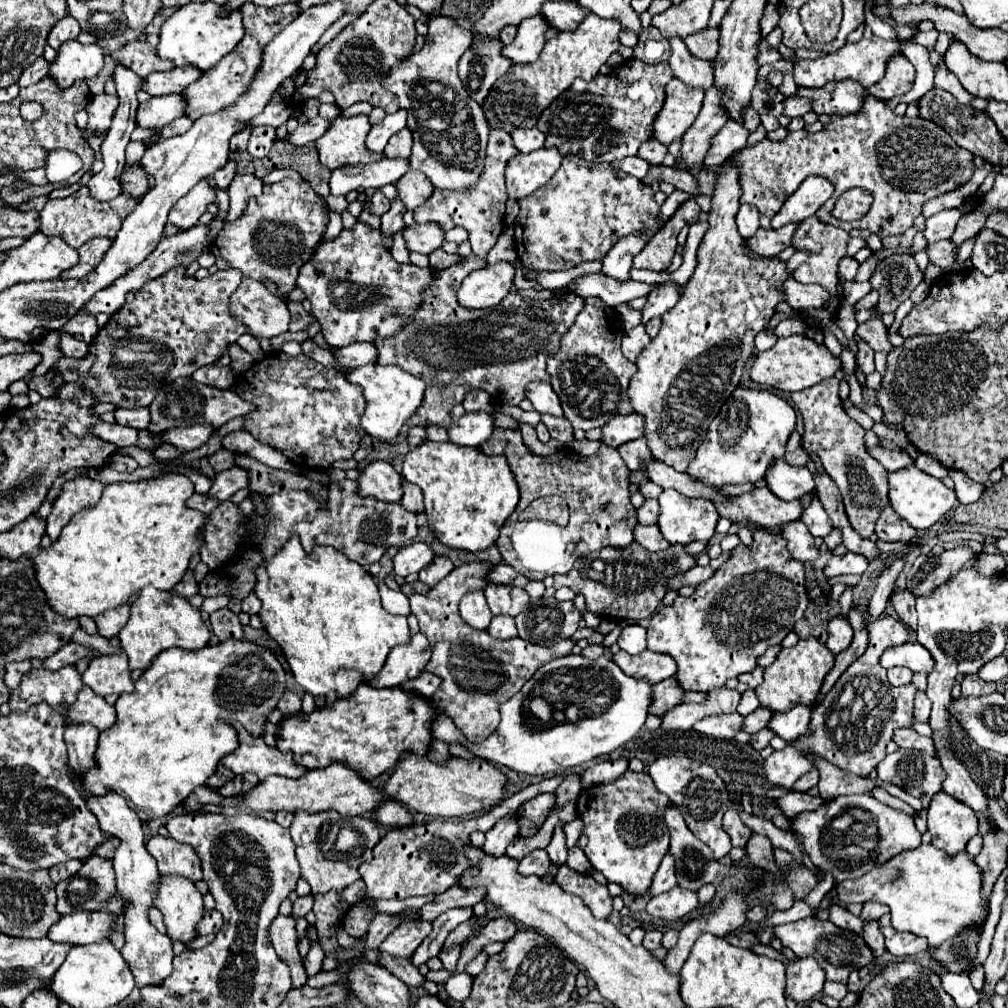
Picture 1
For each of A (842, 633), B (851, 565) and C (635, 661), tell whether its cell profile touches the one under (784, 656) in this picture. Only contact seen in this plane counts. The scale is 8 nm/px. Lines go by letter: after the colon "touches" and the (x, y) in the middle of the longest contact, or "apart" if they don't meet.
A: touches (829, 649)
B: apart
C: apart

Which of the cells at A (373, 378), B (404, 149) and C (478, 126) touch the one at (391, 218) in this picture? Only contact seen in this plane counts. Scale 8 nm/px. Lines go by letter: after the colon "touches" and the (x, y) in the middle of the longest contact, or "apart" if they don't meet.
A: apart
B: apart
C: apart

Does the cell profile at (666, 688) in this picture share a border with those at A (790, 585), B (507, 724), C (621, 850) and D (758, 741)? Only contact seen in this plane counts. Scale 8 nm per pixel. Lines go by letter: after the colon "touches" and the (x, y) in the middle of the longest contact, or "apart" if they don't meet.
A: touches (681, 684)
B: touches (652, 699)
C: apart
D: apart

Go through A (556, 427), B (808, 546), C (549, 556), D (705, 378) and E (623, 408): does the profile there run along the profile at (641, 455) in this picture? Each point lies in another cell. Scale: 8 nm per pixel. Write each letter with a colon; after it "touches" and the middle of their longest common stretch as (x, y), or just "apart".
A: apart
B: apart
C: touches (623, 460)
D: touches (649, 448)
E: apart

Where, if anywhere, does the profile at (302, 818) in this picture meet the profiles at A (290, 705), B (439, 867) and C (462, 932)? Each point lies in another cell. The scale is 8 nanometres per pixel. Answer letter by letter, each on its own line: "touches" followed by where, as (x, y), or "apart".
A: apart
B: touches (372, 856)
C: apart

